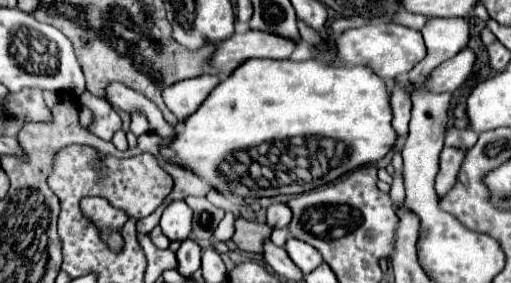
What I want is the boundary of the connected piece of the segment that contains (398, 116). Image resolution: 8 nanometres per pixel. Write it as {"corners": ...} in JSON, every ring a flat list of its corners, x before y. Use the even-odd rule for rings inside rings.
{"corners":[[395,88,391,94,391,110,393,110,393,122,391,122,393,130,405,136,411,116,411,98,401,88]]}

